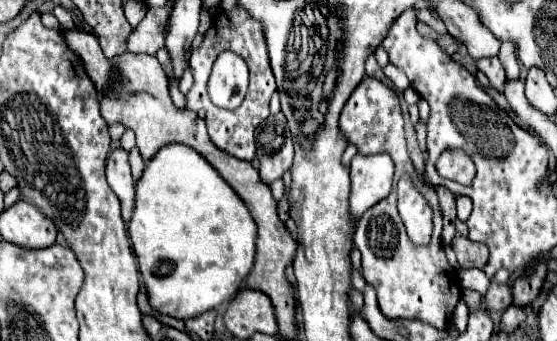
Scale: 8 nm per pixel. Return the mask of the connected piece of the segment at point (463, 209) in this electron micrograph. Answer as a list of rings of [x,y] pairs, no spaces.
[[[457,197],[457,219],[467,221],[471,215],[471,201],[467,197]]]

